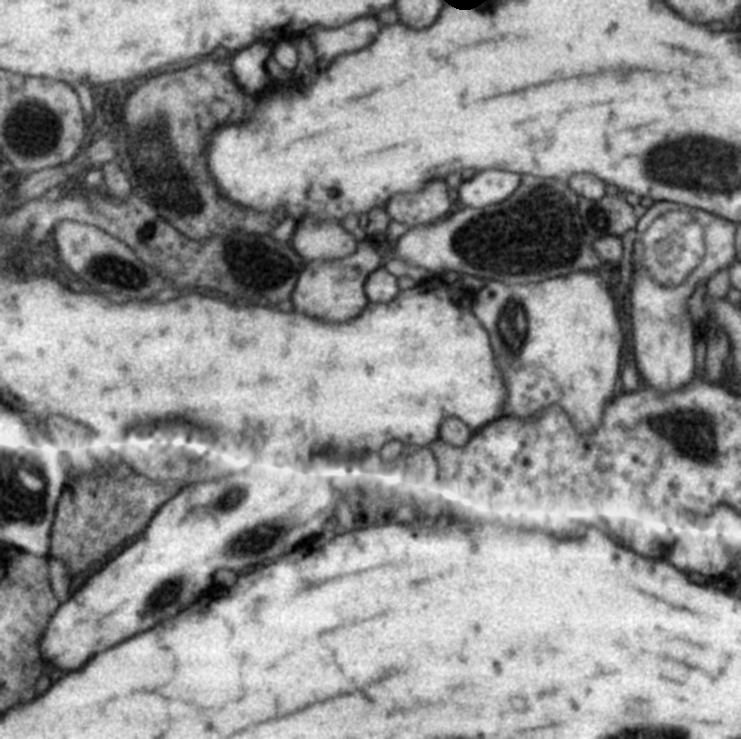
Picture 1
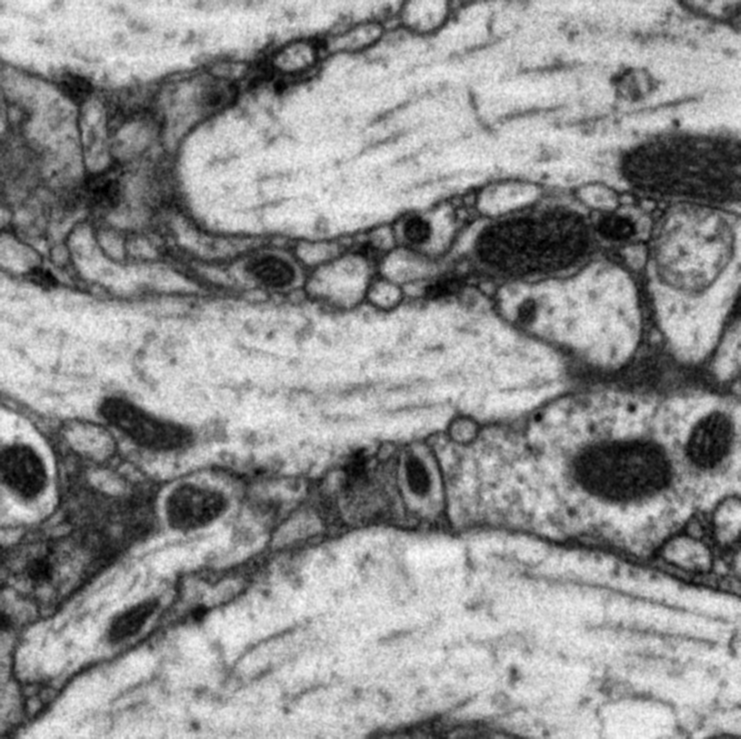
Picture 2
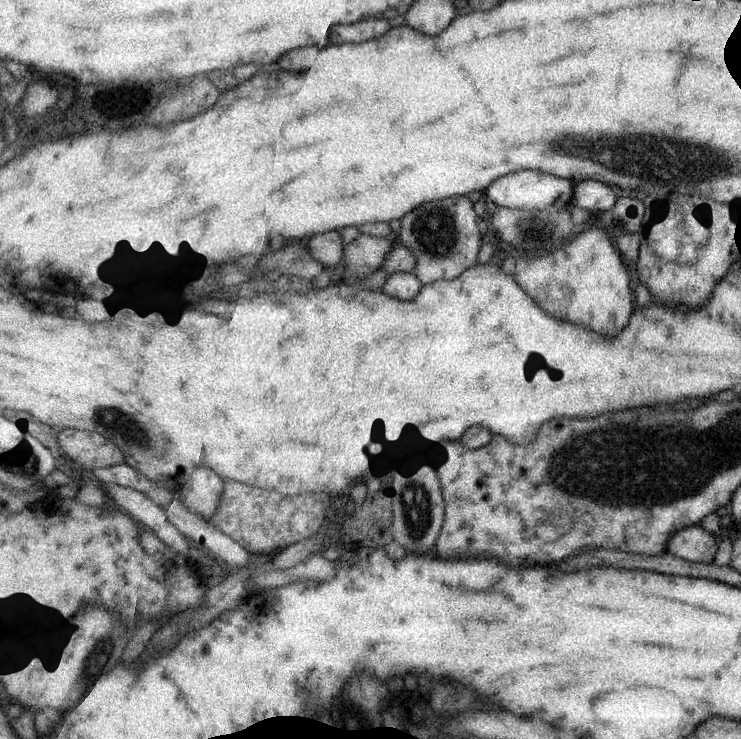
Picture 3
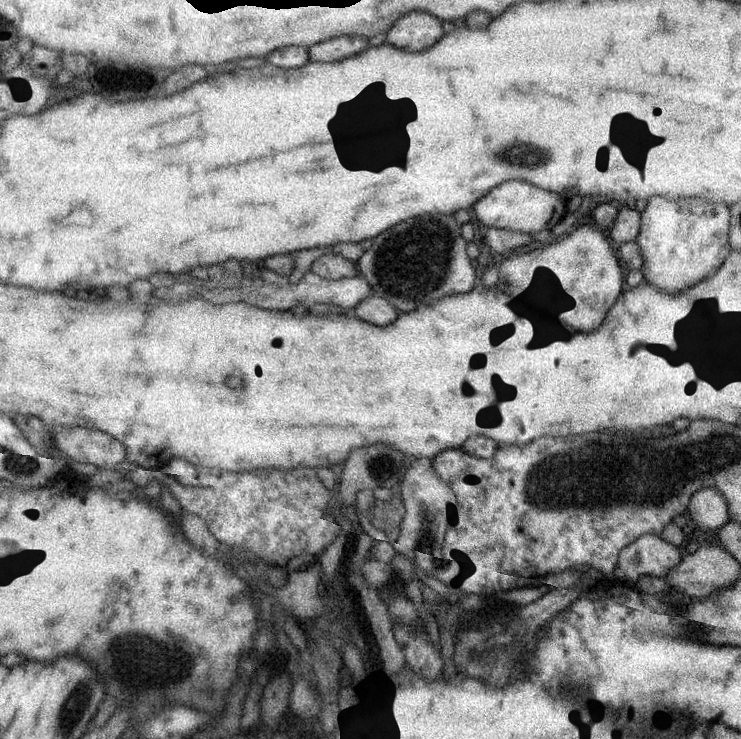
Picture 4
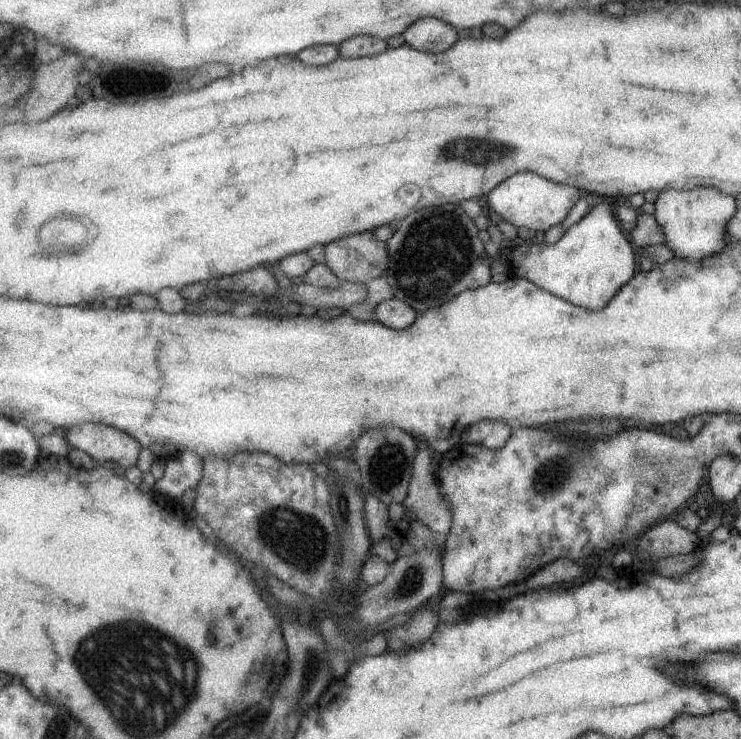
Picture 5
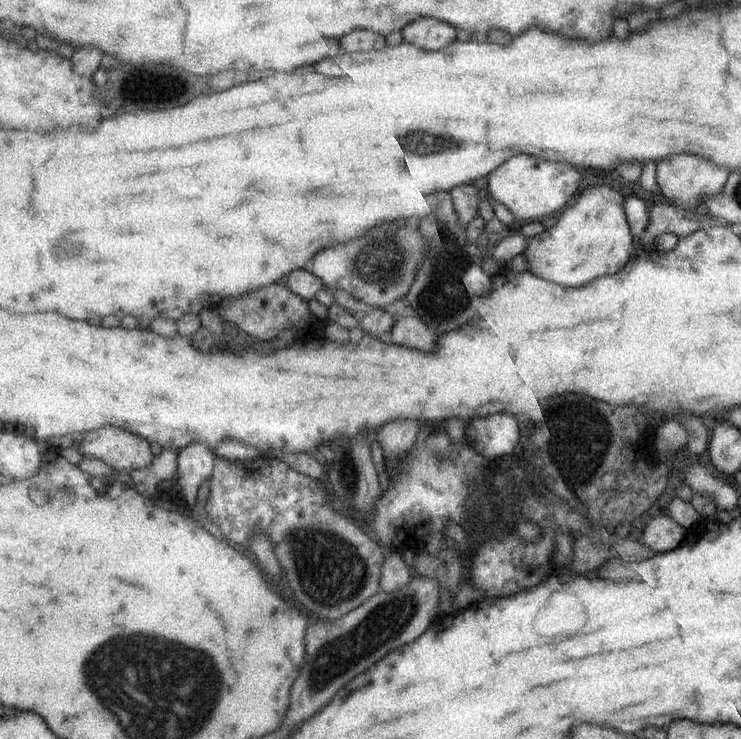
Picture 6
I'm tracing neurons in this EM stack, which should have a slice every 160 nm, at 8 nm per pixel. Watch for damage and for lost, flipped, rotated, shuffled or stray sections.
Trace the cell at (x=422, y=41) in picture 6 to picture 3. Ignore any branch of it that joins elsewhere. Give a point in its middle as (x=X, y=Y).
(x=432, y=14)

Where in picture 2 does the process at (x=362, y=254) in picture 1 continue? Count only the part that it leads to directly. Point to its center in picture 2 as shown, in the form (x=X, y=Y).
(x=345, y=282)

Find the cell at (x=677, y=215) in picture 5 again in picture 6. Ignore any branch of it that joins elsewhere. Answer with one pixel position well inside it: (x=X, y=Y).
(x=684, y=181)

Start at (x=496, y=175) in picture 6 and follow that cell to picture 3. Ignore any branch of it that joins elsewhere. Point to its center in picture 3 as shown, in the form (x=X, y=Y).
(x=527, y=190)

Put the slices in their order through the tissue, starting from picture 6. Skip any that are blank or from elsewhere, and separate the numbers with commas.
6, 5, 4, 3, 2, 1

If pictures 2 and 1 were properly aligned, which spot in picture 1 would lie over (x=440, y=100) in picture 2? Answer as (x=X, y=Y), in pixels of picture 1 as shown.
(x=436, y=102)

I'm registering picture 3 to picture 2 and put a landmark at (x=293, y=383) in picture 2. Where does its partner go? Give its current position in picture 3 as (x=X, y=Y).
(x=305, y=389)

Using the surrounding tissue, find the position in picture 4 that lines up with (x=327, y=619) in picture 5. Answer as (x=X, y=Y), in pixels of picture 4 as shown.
(x=344, y=612)

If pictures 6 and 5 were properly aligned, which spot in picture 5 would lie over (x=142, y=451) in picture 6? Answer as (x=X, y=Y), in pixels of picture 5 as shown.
(x=136, y=442)

